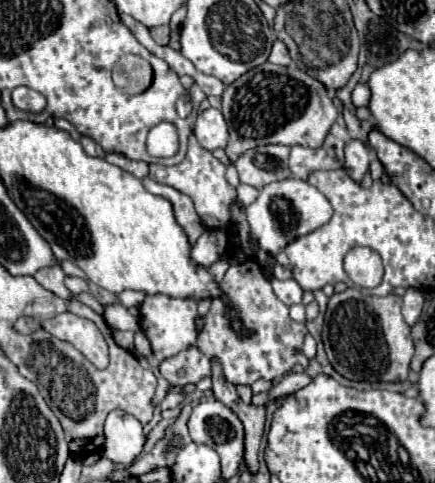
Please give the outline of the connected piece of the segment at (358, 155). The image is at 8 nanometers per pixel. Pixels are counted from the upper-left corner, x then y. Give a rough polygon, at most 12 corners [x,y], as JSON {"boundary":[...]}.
{"boundary":[[351,139],[345,145],[347,175],[361,183],[369,171],[369,149]]}

